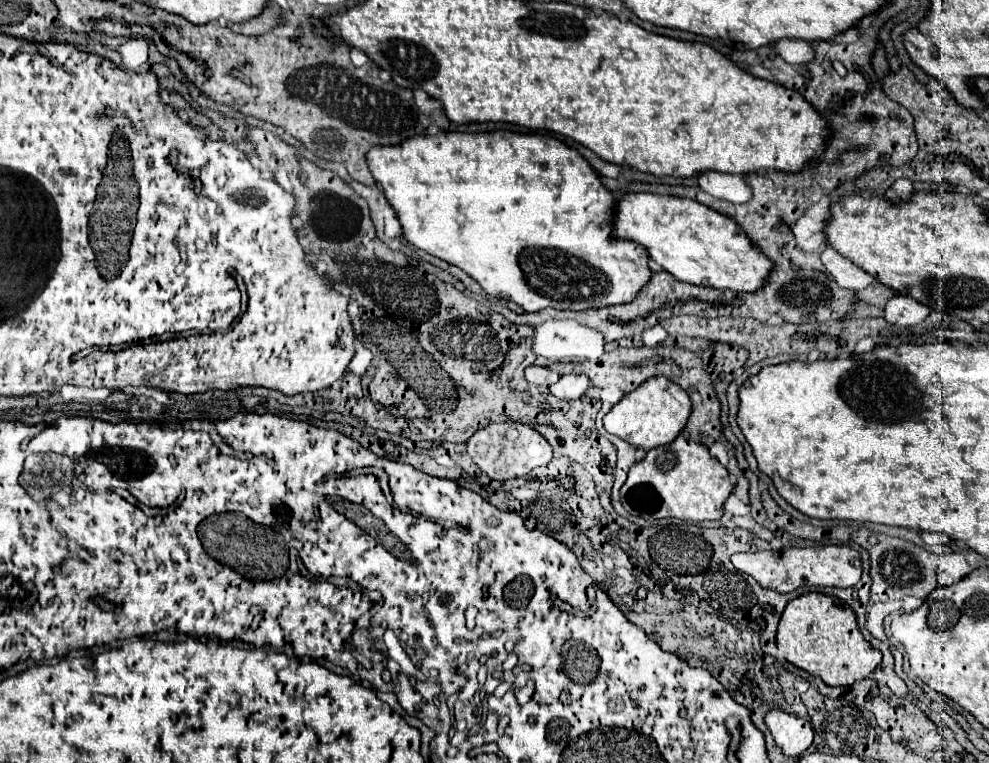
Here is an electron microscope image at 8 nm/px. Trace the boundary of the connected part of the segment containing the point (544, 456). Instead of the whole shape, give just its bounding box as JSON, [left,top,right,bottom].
[467,422,553,480]

